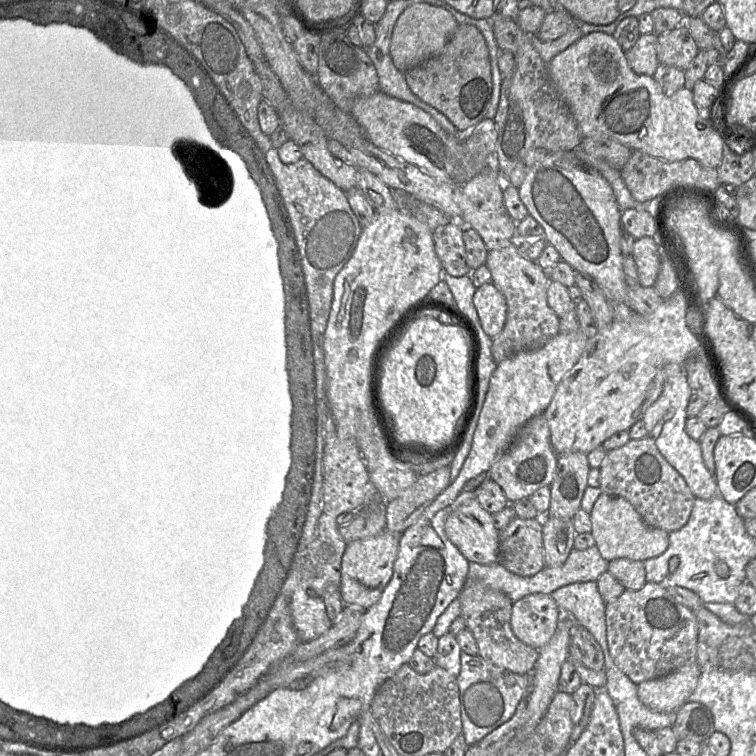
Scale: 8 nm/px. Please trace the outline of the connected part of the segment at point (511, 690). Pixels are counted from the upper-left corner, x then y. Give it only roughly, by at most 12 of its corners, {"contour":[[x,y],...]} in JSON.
{"contour":[[461,652],[457,676],[468,746],[507,722],[530,676]]}

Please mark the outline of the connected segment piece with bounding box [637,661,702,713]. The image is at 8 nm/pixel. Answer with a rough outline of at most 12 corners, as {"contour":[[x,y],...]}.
{"contour":[[697,662],[637,685],[656,712],[677,712],[697,687]]}

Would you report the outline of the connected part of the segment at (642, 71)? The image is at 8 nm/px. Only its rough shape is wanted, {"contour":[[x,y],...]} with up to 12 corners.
{"contour":[[640,35],[625,52],[638,75],[653,76],[660,65],[658,35]]}

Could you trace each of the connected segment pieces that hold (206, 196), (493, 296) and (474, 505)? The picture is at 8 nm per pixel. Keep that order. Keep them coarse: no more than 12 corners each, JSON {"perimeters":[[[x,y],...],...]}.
{"perimeters":[[[192,139],[171,148],[201,205],[218,208],[234,178],[224,159]],[[492,283],[478,287],[473,303],[485,333],[497,337],[507,302]],[[477,499],[445,533],[468,562],[498,563],[500,531]]]}

